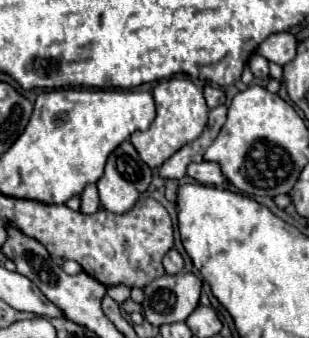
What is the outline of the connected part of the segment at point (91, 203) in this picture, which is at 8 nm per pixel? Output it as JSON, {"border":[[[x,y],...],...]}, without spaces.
{"border":[[[88,184],[82,194],[80,194],[80,212],[82,214],[92,214],[96,212],[100,206],[100,200],[98,200],[98,190],[94,184]]]}

